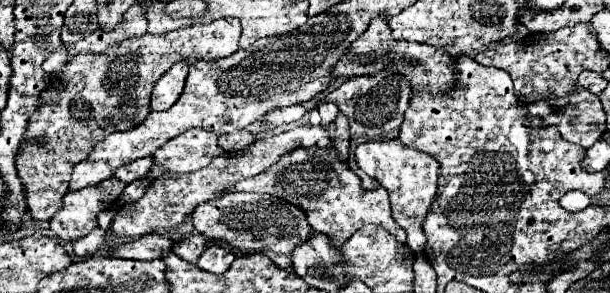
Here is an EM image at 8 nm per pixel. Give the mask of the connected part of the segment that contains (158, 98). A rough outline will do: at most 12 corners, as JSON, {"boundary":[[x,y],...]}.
{"boundary":[[173,64],[151,92],[151,110],[167,110],[183,92],[189,64]]}

